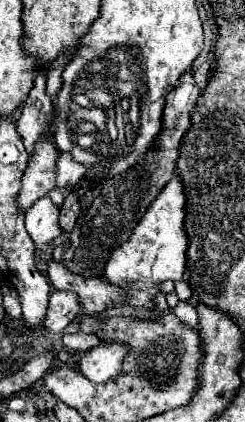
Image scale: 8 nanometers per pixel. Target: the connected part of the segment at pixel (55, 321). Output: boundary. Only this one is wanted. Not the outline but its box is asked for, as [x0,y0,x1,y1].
[45,289,81,333]

